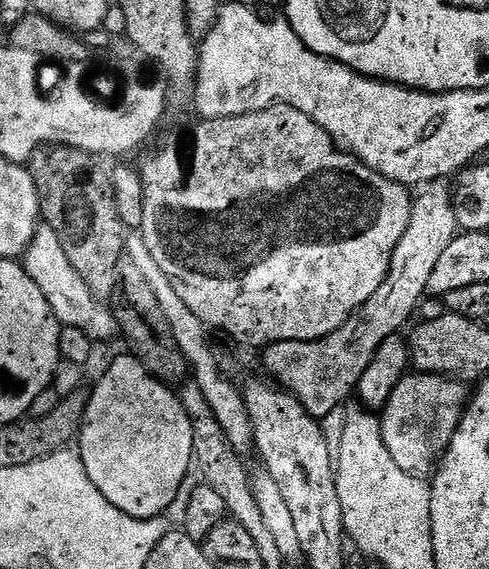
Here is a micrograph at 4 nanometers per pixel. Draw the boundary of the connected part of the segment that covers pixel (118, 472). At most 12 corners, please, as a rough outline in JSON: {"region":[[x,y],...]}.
{"region":[[132,353],[78,436],[114,507],[165,514],[194,463],[177,392]]}

